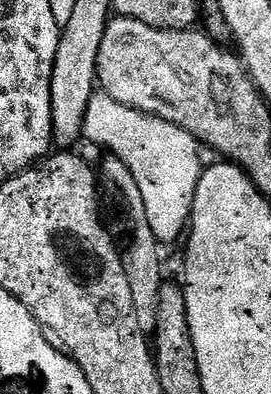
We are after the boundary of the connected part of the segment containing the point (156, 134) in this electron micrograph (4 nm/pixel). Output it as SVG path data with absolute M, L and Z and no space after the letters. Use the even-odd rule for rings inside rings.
M94 96L88 101L86 116L84 117L83 137L105 146L105 151L111 152L130 168L138 188L141 189L141 200L143 202L142 212L148 217L147 229L152 231L153 237L160 244L176 242L180 237L185 237L192 221L194 212L195 197L198 195L198 186L207 176L215 173L218 163L216 151L205 146L191 134L166 120L156 118L152 114L144 114L134 108L126 108L118 104L118 100L107 96Z

